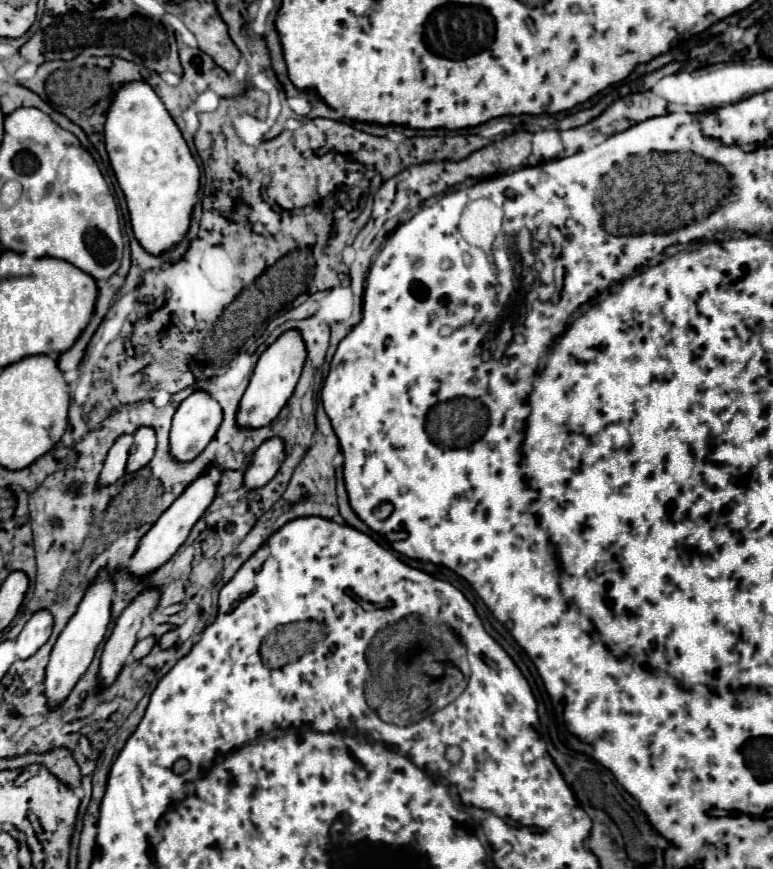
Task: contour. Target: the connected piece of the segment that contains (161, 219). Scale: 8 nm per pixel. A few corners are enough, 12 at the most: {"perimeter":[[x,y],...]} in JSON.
{"perimeter":[[125,83],[105,149],[141,247],[179,243],[199,167],[159,95]]}

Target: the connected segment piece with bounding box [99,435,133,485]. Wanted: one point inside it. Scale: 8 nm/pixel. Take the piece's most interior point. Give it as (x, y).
(116, 460)

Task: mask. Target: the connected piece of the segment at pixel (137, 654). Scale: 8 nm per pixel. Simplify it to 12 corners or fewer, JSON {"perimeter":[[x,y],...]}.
{"perimeter":[[153,635],[141,639],[133,649],[135,659],[143,657],[153,649]]}

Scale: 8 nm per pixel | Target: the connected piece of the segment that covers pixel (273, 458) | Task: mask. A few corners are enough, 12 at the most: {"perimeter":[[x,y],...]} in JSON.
{"perimeter":[[281,437],[267,439],[245,473],[249,489],[263,487],[285,461]]}

